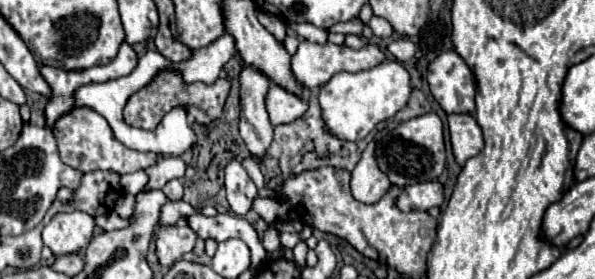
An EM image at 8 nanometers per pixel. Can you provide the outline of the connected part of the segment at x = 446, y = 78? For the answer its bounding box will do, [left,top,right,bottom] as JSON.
[428,52,476,114]

